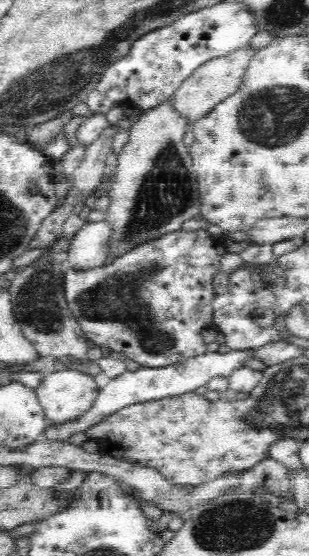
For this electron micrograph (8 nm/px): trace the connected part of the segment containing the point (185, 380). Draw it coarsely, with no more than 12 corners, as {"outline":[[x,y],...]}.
{"outline":[[251,350],[141,366],[101,387],[93,409],[44,437],[68,439],[135,402],[174,397],[228,376]]}

